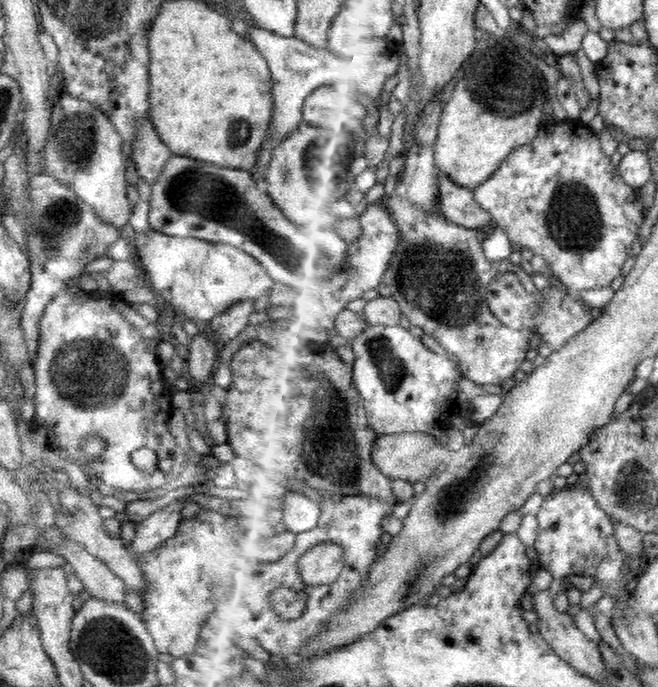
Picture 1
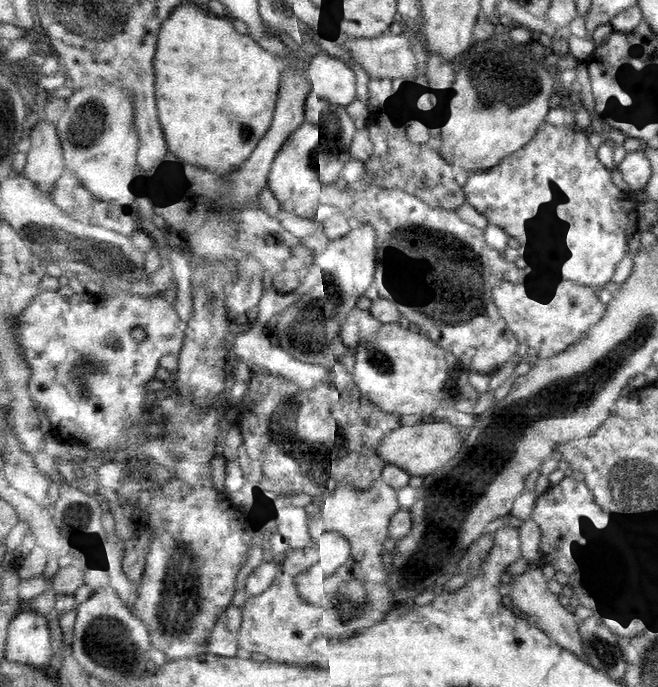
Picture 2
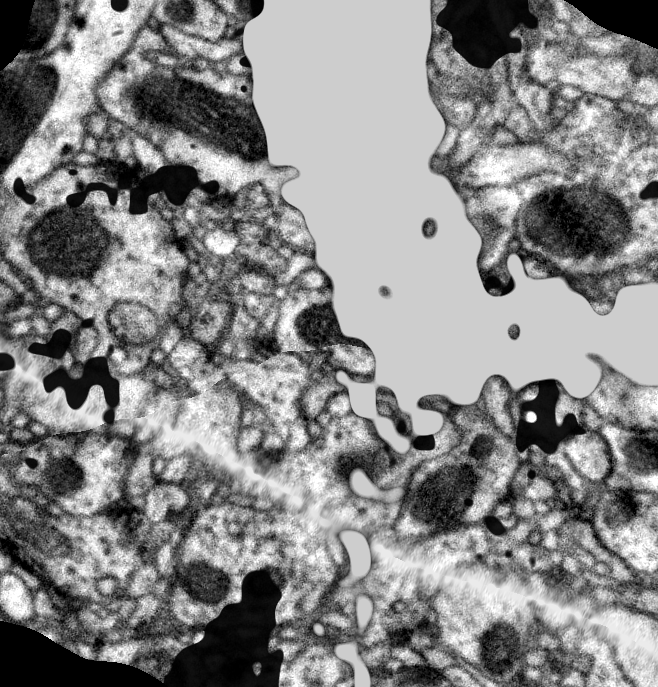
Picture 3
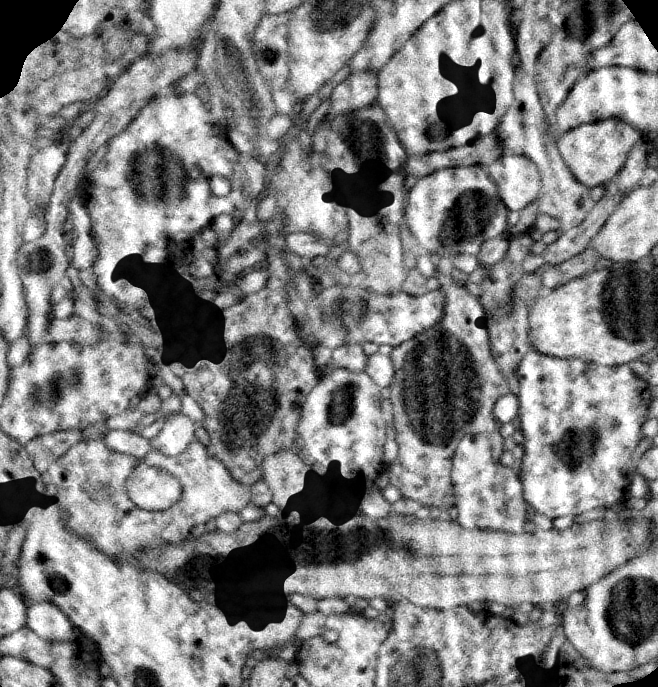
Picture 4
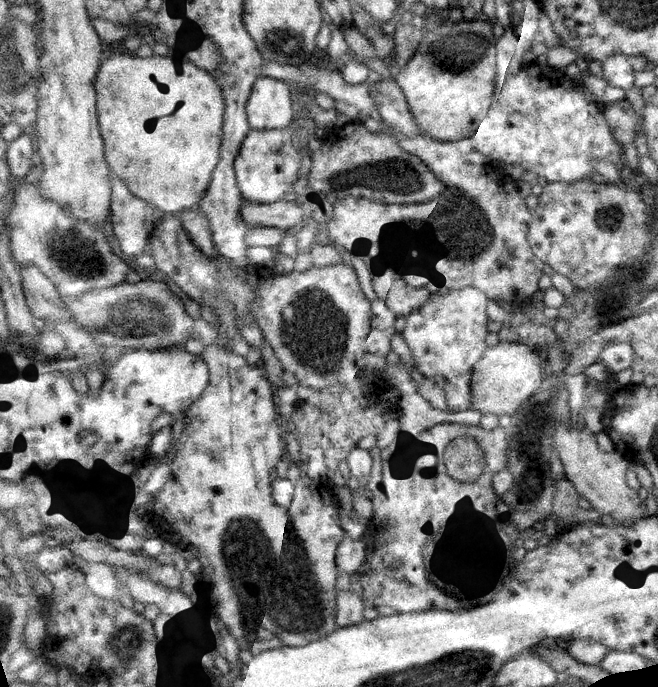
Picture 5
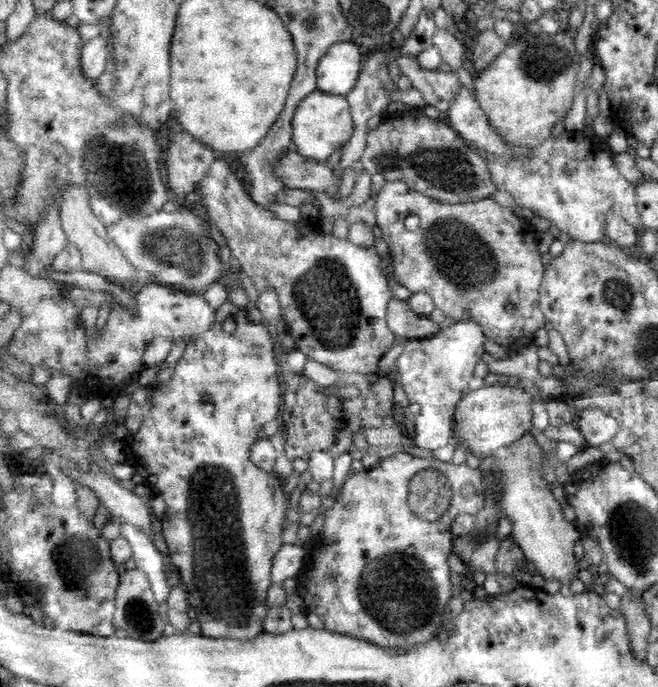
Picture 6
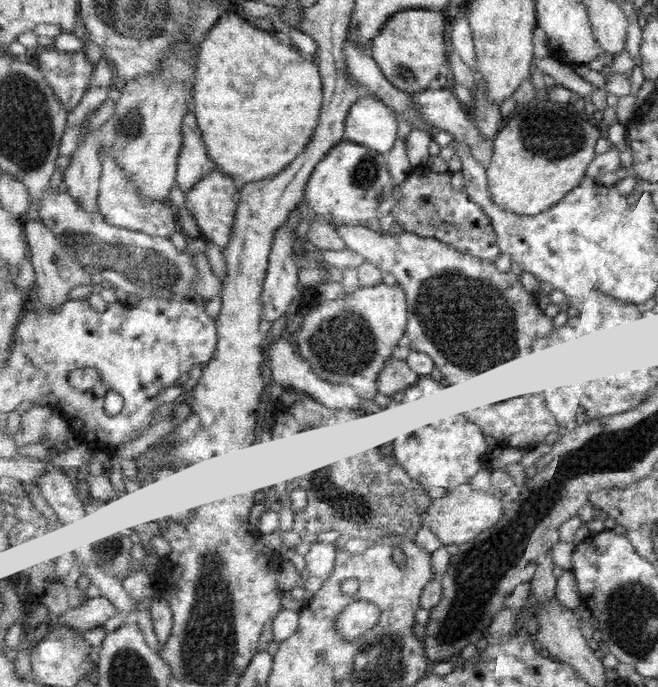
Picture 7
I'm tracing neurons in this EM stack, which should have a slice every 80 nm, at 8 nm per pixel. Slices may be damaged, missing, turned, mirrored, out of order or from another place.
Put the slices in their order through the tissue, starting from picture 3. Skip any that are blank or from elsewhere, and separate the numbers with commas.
3, 6, 5, 7, 2, 4, 1

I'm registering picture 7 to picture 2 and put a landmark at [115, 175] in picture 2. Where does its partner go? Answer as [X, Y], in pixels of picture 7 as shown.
[151, 180]

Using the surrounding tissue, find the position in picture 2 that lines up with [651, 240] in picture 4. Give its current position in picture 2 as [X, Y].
[465, 20]

